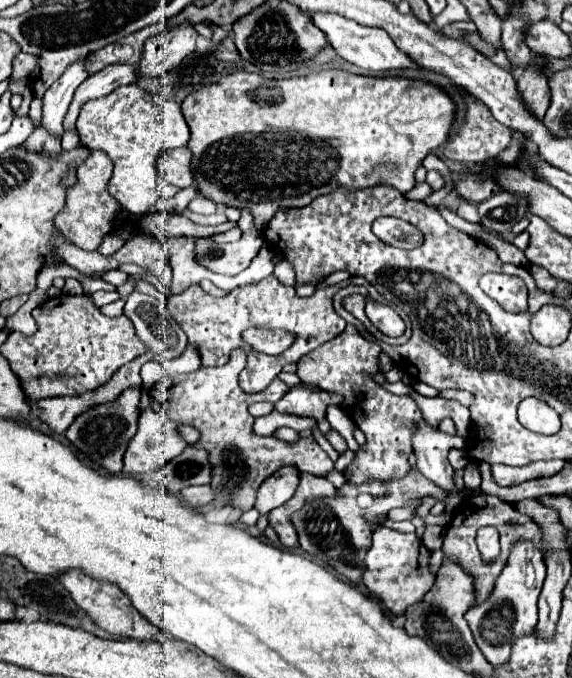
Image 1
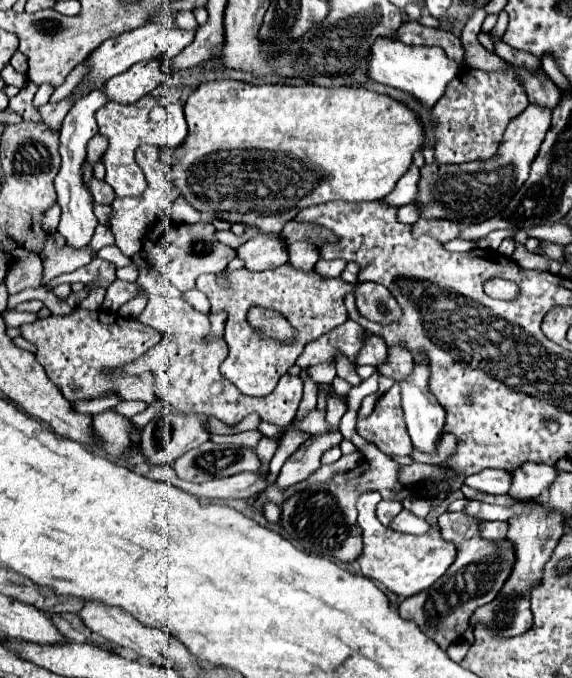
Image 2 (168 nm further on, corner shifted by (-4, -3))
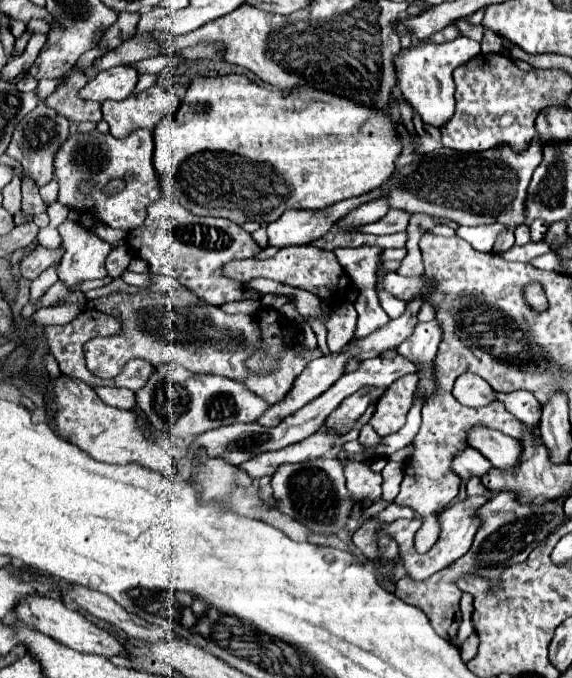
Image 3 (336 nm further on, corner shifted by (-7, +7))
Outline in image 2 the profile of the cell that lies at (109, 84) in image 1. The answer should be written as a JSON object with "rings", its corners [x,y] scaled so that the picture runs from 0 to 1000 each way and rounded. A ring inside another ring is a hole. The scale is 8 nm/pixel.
{"rings":[[[164,133],[161,139],[140,145],[126,162],[115,168],[108,189],[105,189],[105,230],[108,230],[108,248],[94,265],[98,271],[98,298],[108,304],[108,322],[101,330],[101,345],[112,351],[115,363],[143,369],[157,360],[164,336],[171,333],[171,322],[161,313],[161,286],[143,268],[143,239],[150,236],[150,212],[154,206],[171,195],[168,186],[168,162],[185,153],[185,142],[178,133]]]}

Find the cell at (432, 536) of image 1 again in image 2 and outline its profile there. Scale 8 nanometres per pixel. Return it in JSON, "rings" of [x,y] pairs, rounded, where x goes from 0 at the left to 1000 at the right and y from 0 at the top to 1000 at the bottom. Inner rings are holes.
{"rings":[[[703,752],[685,770],[682,770],[685,782],[696,785],[713,785],[713,788],[745,788],[752,782],[752,773],[731,761],[724,761],[717,752]]]}

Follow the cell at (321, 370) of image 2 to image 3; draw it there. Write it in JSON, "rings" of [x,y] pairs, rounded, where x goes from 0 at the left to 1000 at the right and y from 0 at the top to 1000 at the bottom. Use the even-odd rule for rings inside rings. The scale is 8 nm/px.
{"rings":[[[600,445],[586,451],[575,469],[575,493],[572,493],[572,507],[579,519],[596,519],[596,513],[610,504],[614,490],[621,487],[624,475],[624,460],[617,454],[617,445]]]}

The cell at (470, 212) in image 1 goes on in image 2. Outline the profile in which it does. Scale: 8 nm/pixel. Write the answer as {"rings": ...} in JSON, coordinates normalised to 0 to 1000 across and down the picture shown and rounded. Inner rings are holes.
{"rings":[[[902,360],[902,372],[895,378],[895,383],[902,383],[913,395],[958,395],[958,381],[948,381],[948,378],[937,378],[930,375],[927,369],[920,369],[920,363],[913,360]]]}

